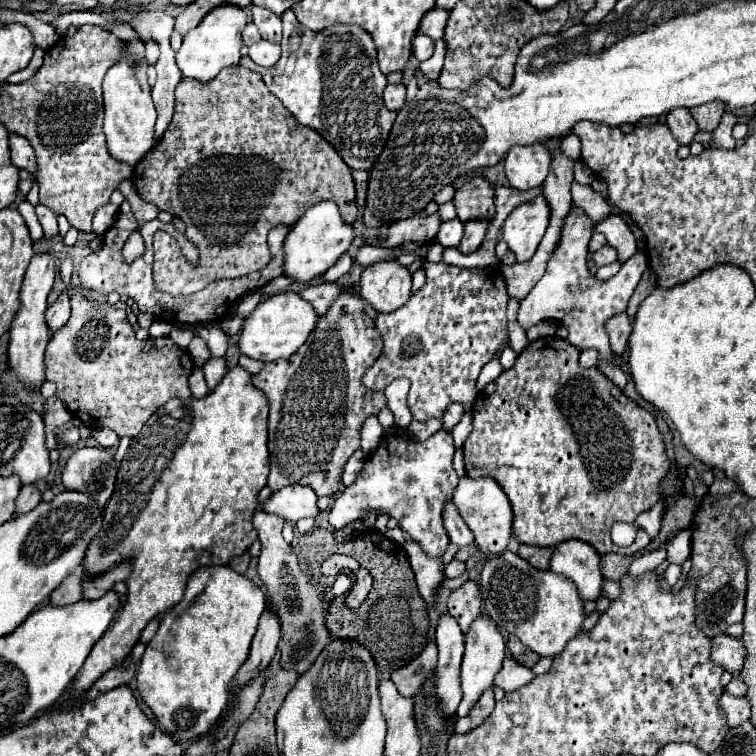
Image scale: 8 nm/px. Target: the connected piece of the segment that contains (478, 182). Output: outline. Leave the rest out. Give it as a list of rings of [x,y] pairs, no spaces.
[[[472,179],[468,185],[456,191],[454,205],[458,211],[458,219],[462,223],[480,219],[480,221],[492,221],[496,215],[494,207],[494,187],[486,179]]]

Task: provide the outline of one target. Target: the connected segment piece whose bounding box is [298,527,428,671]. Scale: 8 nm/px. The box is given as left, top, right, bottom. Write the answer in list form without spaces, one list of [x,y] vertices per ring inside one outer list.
[[[314,527],[312,533],[304,535],[298,541],[300,547],[300,561],[304,571],[308,571],[314,579],[320,579],[320,563],[324,557],[334,553],[344,553],[354,557],[362,567],[366,567],[372,577],[372,591],[368,599],[358,609],[348,609],[340,599],[332,601],[328,607],[326,629],[334,639],[356,639],[360,645],[368,647],[376,665],[386,671],[394,671],[408,661],[412,661],[424,647],[426,647],[426,631],[428,631],[428,615],[426,603],[416,589],[416,579],[404,549],[378,533],[376,529],[362,529],[348,541],[336,541],[332,531]]]

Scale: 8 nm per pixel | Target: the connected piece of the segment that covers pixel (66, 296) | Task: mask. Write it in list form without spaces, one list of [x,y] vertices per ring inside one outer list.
[[[62,291],[56,303],[52,303],[46,311],[46,321],[50,331],[54,333],[56,329],[60,329],[68,321],[68,317],[70,317],[70,291]]]

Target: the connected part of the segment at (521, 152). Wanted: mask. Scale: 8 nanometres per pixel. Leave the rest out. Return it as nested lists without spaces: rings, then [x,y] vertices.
[[[544,145],[512,147],[504,159],[504,169],[510,185],[518,191],[540,187],[552,165],[552,155]]]

